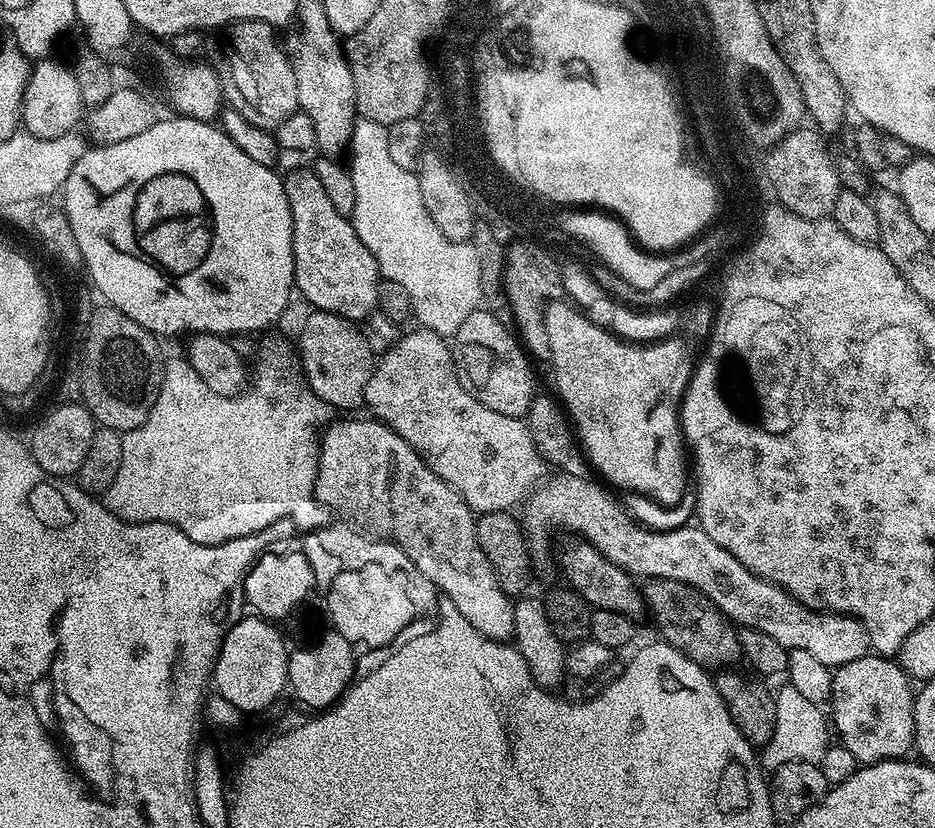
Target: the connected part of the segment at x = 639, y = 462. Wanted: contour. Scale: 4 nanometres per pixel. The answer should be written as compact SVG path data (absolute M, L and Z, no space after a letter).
M563 299L555 300L546 311L546 334L550 334L550 365L552 364L552 372L556 375L556 388L560 391L558 395L559 403L565 412L568 413L574 435L578 441L579 447L584 448L584 452L588 455L588 460L613 484L616 488L625 488L628 492L637 492L640 496L649 496L652 500L657 500L660 504L676 504L684 496L684 483L689 483L690 472L684 469L684 456L686 460L686 441L682 431L680 422L680 405L684 398L684 393L688 386L688 381L694 371L694 360L688 357L688 352L679 344L676 338L662 339L653 343L631 343L625 339L621 339L617 335L604 328L599 328L594 322L587 319L582 311L577 310L571 303Z

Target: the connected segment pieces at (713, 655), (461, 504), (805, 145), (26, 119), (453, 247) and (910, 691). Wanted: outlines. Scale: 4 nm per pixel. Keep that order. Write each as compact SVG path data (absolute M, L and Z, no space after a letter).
M645 579L642 584L642 595L647 615L652 615L656 628L660 631L659 639L671 648L677 648L683 656L689 656L695 664L705 670L720 670L725 666L732 666L735 660L741 659L740 637L737 629L733 627L727 616L723 616L710 602L706 594L699 592L694 586L686 586L677 580L649 580Z
M375 418L367 419L336 420L325 432L319 433L320 457L314 493L317 505L324 507L325 504L345 521L356 526L361 524L366 531L373 532L376 535L373 537L397 544L401 553L414 562L417 573L433 580L435 587L450 598L454 606L458 606L458 614L462 614L474 630L486 634L491 640L511 641L514 630L513 601L502 590L486 554L482 554L482 546L478 546L476 516L472 509L460 497L460 492L434 474L420 453L412 449L390 425Z
M797 126L767 153L768 180L776 191L779 207L786 208L806 220L822 220L831 217L834 202L842 190L836 173L837 161L832 160L825 139L815 127Z
M40 58L31 65L24 93L20 95L20 118L23 131L38 138L58 138L73 131L82 120L86 105L83 102L73 69L53 58Z
M360 118L352 125L350 171L354 178L356 201L350 219L366 250L374 254L381 277L390 282L398 282L398 286L402 286L402 290L406 290L406 294L412 299L415 319L420 319L419 323L429 332L437 332L439 336L452 338L462 326L462 322L466 322L466 318L470 318L470 314L477 311L482 304L480 253L475 243L446 238L446 234L442 234L442 230L434 226L434 218L430 218L422 202L422 190L416 172L401 168L390 158L387 136L387 127L378 122Z
M869 654L854 662L846 662L832 674L832 695L830 697L830 720L839 743L861 765L877 764L883 760L898 760L909 755L914 744L914 687L907 672L895 659L879 654Z

